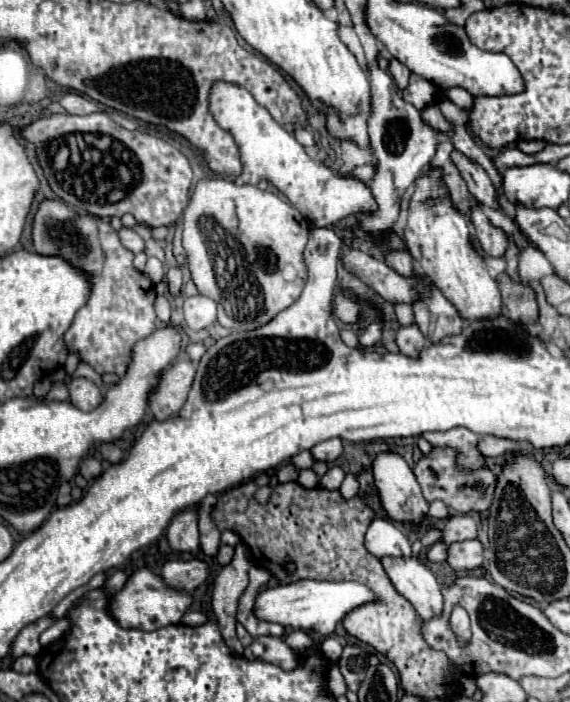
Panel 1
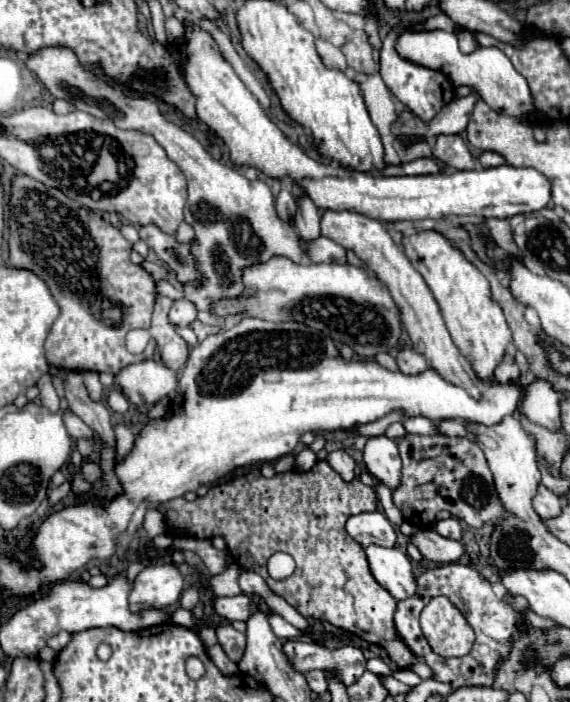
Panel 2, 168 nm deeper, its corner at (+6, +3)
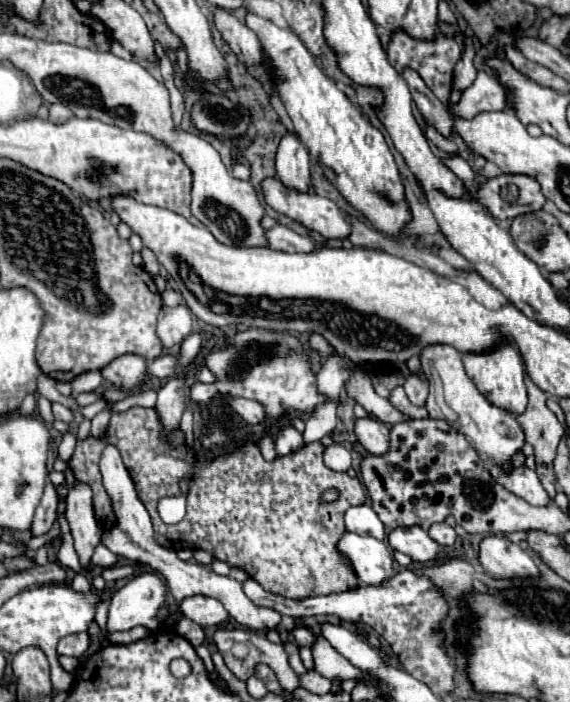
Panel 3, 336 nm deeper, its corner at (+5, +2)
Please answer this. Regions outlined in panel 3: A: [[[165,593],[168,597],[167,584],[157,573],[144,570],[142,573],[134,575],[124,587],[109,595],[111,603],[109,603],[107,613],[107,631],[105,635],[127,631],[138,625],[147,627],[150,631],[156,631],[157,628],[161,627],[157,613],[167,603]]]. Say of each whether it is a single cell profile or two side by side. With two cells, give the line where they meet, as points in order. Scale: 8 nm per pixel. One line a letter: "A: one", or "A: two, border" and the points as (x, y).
A: one

